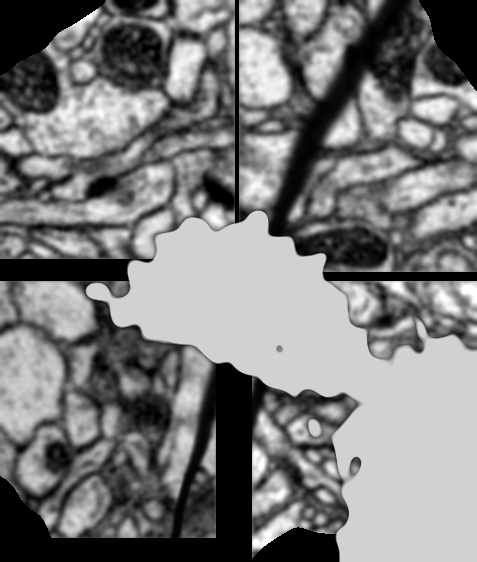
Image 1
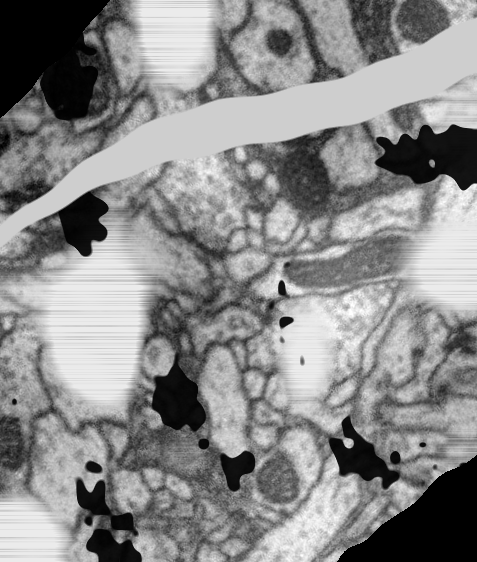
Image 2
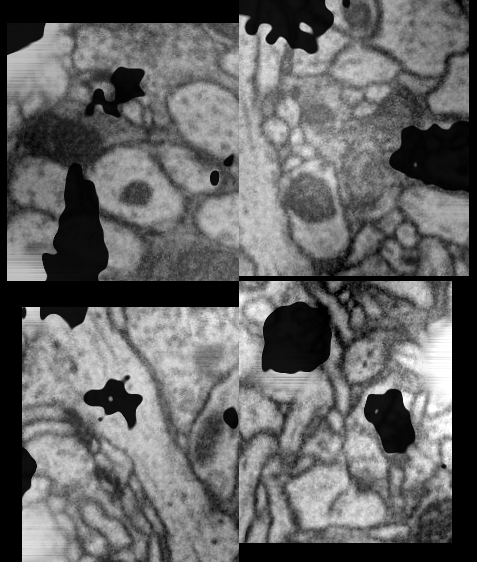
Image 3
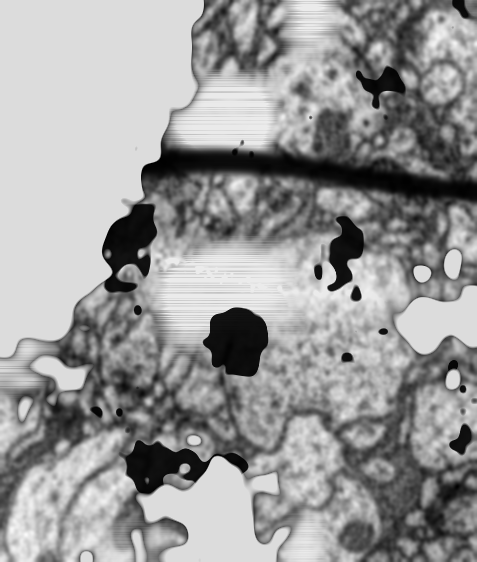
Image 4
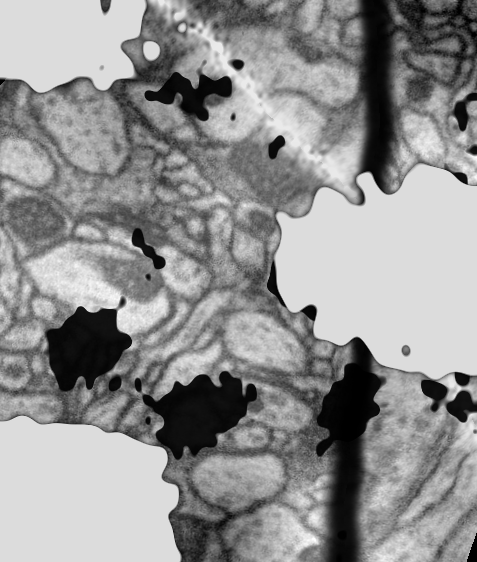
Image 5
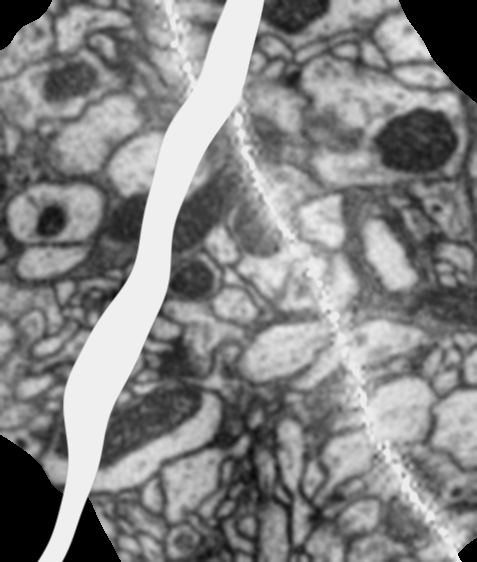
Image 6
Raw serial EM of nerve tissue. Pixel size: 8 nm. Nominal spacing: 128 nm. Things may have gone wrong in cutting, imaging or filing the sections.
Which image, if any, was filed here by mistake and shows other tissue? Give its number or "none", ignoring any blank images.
4

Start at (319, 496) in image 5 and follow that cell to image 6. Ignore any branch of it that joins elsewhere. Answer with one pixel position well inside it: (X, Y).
(452, 357)

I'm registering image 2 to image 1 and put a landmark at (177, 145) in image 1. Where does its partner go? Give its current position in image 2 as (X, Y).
(150, 194)

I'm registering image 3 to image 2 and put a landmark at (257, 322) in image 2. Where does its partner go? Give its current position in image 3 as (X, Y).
(453, 271)

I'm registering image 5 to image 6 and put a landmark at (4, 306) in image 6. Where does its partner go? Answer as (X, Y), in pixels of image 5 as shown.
(125, 123)

